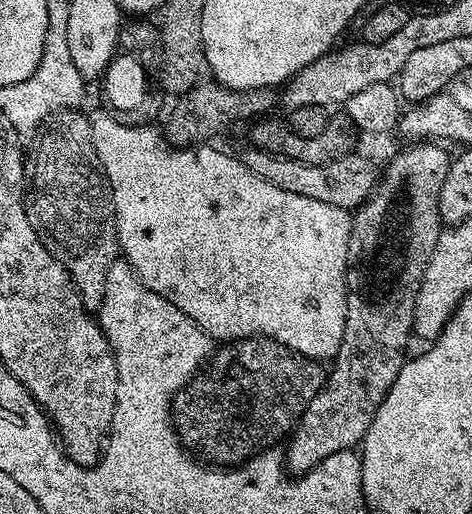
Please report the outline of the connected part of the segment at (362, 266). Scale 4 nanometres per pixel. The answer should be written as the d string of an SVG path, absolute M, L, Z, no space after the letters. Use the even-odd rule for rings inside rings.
M410 143L381 170L378 186L373 195L356 210L350 223L350 242L346 260L346 318L344 339L340 351L332 358L331 369L322 390L308 403L302 417L292 430L290 446L284 449L284 464L291 474L301 475L319 465L328 455L336 455L345 449L353 450L366 437L372 419L384 403L386 393L396 383L403 365L408 360L406 344L412 341L414 308L424 279L424 271L432 259L444 222L438 204L440 187L448 179L452 160L438 143Z

